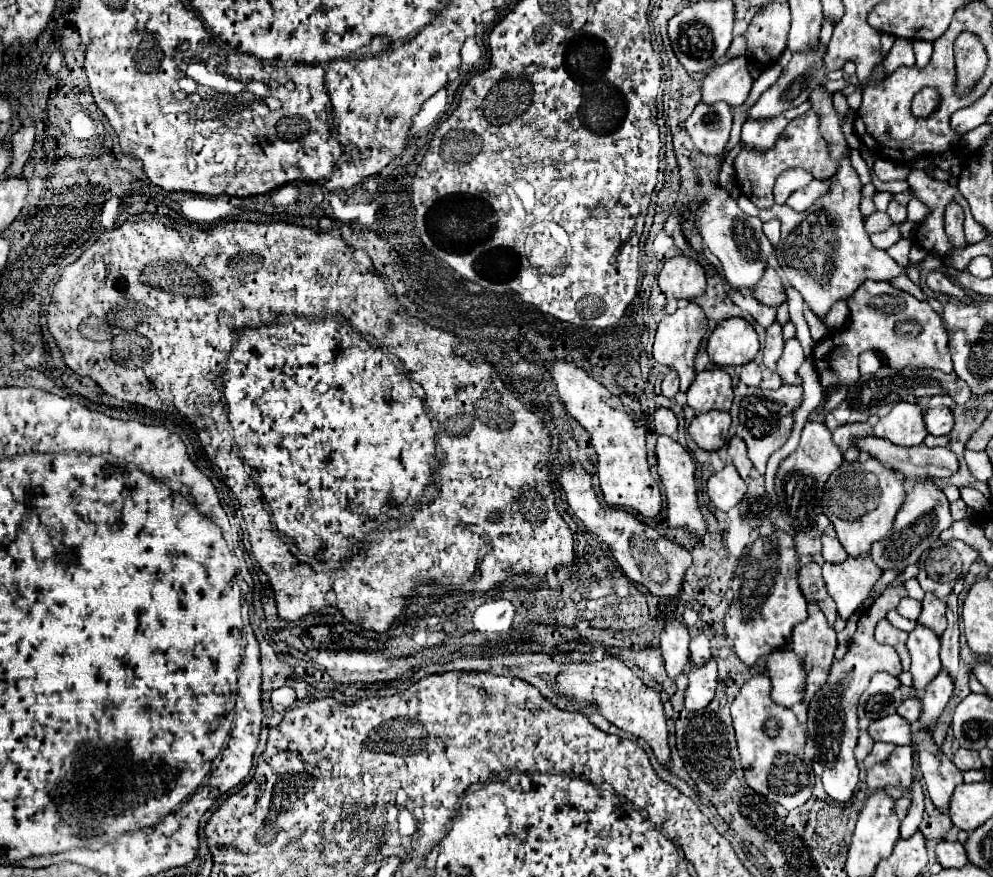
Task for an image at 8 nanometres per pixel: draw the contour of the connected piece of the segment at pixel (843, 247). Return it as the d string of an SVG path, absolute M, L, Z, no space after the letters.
M819 84L811 92L809 100L813 102L813 110L821 118L821 132L831 146L831 154L841 164L839 172L831 178L831 190L805 212L795 212L787 204L773 204L769 210L759 210L744 194L736 197L733 191L732 196L747 215L781 222L781 240L775 250L779 266L791 286L801 292L805 304L817 316L825 316L833 302L847 300L867 278L893 280L901 274L907 274L907 270L897 266L897 262L893 262L893 258L889 258L885 250L873 248L869 242L869 234L863 228L863 216L859 214L861 184L859 176L851 168L849 156L845 156L847 142L841 132L841 118L831 104L833 96L823 90L823 84Z

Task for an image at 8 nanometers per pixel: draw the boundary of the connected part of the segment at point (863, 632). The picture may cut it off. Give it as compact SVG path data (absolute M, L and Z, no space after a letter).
M905 586L887 588L881 598L873 602L873 606L861 614L857 622L857 632L853 634L851 642L847 644L847 654L841 660L833 660L833 666L829 670L829 676L821 690L813 696L813 702L809 702L809 734L813 738L815 746L815 758L823 764L823 786L825 792L837 800L837 802L849 802L853 796L853 790L859 782L859 768L857 760L853 756L853 748L857 744L857 702L859 696L869 686L869 678L875 672L889 672L893 676L901 674L901 660L897 652L891 646L883 646L873 638L873 630L879 620L887 616L889 610L897 608L899 600L907 596Z

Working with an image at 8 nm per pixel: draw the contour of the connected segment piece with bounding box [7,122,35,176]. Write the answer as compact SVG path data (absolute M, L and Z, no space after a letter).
M25 122L15 134L13 134L13 140L11 140L11 156L13 156L13 162L9 166L9 174L21 174L23 172L23 164L27 162L29 158L29 152L35 144L35 124L33 122Z

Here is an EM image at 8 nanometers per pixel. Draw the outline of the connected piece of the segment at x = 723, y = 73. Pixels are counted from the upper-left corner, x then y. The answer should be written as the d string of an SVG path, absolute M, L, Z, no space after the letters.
M745 56L731 58L721 66L715 66L703 80L703 102L719 102L725 100L731 108L741 106L749 90L753 86L753 80L747 70Z

